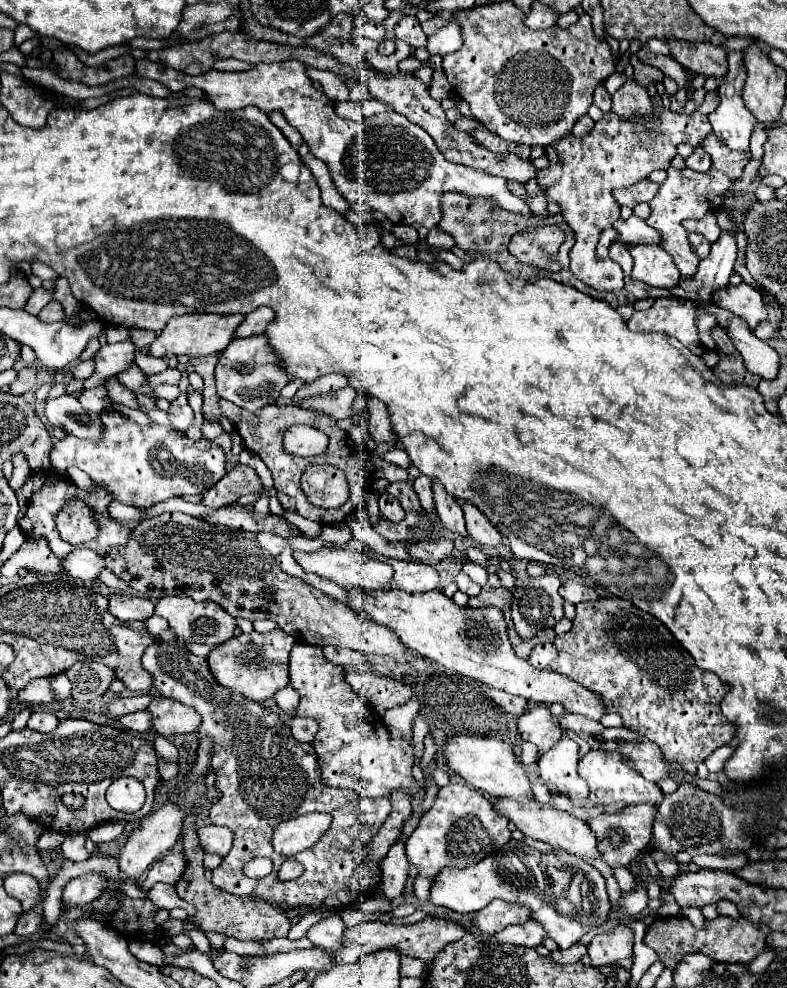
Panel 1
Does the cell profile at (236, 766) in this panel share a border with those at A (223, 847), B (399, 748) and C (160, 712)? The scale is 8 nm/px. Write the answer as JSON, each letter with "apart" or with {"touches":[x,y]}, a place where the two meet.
{"A":{"touches":[231,832]},"B":{"touches":[339,787]},"C":{"touches":[183,704]}}

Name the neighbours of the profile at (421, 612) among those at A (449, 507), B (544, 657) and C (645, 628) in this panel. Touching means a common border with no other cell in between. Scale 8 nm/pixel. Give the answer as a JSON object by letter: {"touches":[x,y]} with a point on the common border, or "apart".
{"A":"apart","B":{"touches":[535,667]},"C":{"touches":[581,686]}}

